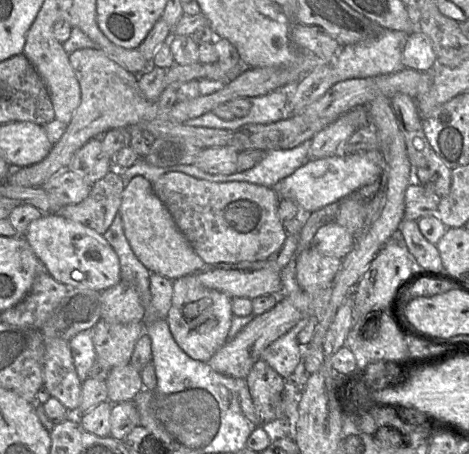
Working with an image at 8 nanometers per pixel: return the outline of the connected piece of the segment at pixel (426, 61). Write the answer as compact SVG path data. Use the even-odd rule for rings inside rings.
M414 31L407 36L402 49L402 63L405 68L419 71L430 70L437 58L431 40L421 31Z

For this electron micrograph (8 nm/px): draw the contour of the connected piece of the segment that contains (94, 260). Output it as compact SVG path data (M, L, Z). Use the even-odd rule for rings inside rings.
M58 214L32 221L24 235L47 272L69 288L103 292L121 280L119 258L103 235Z

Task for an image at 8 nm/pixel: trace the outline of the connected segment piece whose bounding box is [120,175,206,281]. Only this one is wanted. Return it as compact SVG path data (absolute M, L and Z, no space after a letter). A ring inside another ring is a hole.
M143 176L133 177L125 186L120 213L126 238L134 254L151 273L174 281L195 274L205 267L205 262L195 252L177 227L167 207L155 194L152 183Z

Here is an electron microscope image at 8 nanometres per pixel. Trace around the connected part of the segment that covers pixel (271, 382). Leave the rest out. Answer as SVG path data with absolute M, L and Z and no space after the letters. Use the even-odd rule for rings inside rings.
M258 360L245 380L255 409L261 418L261 426L278 419L285 379L265 361Z

